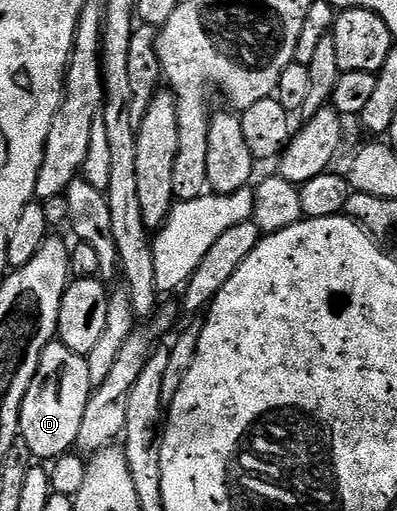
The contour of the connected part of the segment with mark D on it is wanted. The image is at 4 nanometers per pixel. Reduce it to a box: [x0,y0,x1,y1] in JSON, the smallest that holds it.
[19,340,94,460]

